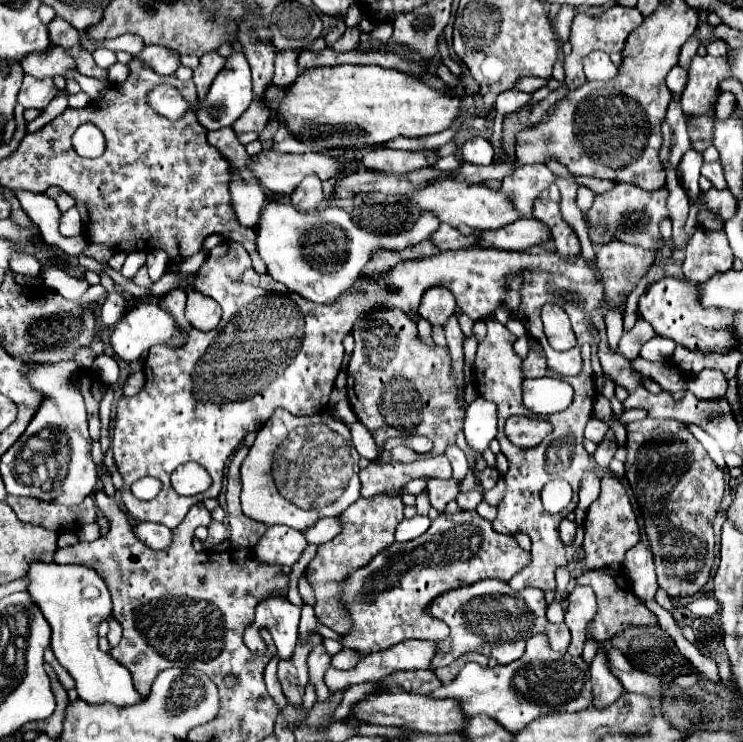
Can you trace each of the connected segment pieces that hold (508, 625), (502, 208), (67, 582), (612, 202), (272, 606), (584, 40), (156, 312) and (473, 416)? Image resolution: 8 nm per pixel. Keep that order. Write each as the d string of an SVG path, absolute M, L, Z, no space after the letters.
M485 579L467 587L453 589L433 601L429 611L433 617L445 621L451 627L451 635L445 641L437 641L437 653L431 661L431 669L445 667L469 651L479 651L497 659L497 663L507 665L525 653L527 637L533 637L541 631L549 631L551 649L559 653L565 653L571 643L571 633L565 621L551 623L547 619L547 603L541 589L527 587L513 591L509 583L501 583L499 579Z
M441 179L441 181L435 181L433 185L427 185L425 189L415 191L409 197L409 205L417 205L423 211L433 211L441 219L441 223L449 223L451 227L465 223L471 229L479 229L479 231L499 229L513 223L515 219L521 219L521 213L513 207L511 199L501 191L489 189L485 187L485 183L471 185L457 179Z
M39 561L31 563L27 577L31 581L29 593L51 625L51 649L59 663L73 675L79 697L91 705L113 703L125 707L139 703L143 697L133 689L129 671L97 647L97 627L111 615L111 595L103 577L87 565L57 565Z
M615 181L613 189L595 195L593 205L585 211L585 221L589 225L589 237L593 241L595 251L597 251L597 243L605 243L605 235L597 231L597 223L607 223L607 217L609 217L607 231L613 235L613 239L621 239L623 243L633 243L637 247L657 247L657 243L661 243L663 239L659 231L659 223L669 217L667 197L669 197L667 187L661 187L649 193L639 187L633 187L631 183L621 183L621 181Z
M271 595L269 599L257 605L255 625L267 627L271 631L279 659L289 659L289 655L293 655L293 647L297 645L299 615L299 607L277 595Z
M617 5L607 9L601 15L595 15L595 17L579 13L573 19L571 37L569 37L569 41L573 45L573 51L571 51L571 55L565 57L565 83L567 83L567 87L577 89L585 83L585 73L583 73L583 63L581 63L585 55L589 55L595 49L603 49L607 53L621 51L623 45L625 45L625 39L629 37L629 33L641 25L641 19L643 19L643 15L637 9L625 9L625 7L617 7Z
M139 303L137 307L129 309L123 319L115 325L115 331L111 335L111 347L123 361L137 361L155 345L185 345L185 331L181 331L181 327L175 325L175 319L157 303Z
M477 397L467 407L463 431L467 445L477 453L483 453L497 435L497 407L491 401Z

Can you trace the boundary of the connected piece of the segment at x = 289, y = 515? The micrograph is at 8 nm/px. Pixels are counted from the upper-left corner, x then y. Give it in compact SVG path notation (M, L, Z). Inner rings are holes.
M277 409L273 413L273 417L261 427L261 431L257 433L257 439L247 455L247 459L243 461L241 465L241 481L243 481L243 491L241 491L241 507L243 507L243 513L249 517L249 519L255 519L259 523L265 523L267 527L271 525L289 525L297 531L305 531L309 527L313 527L313 523L317 523L317 519L321 517L334 517L341 515L341 511L345 511L345 507L349 507L353 501L355 501L355 495L345 495L345 499L333 499L333 503L329 503L329 507L323 507L317 509L317 507L311 507L309 511L301 509L301 507L293 507L293 503L289 503L289 499L285 499L275 483L273 483L273 475L271 475L271 465L273 465L273 451L277 451L277 443L281 443L281 439L285 439L285 435L289 435L289 431L293 431L295 427L303 427L303 425L309 425L313 421L321 421L321 419L313 419L313 417L297 417L297 415L291 415L289 411L285 409ZM277 491L277 499L271 499L275 497Z

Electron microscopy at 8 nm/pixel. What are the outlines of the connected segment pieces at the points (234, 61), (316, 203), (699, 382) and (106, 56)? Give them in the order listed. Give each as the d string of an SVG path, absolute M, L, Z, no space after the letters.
M235 51L225 67L219 71L219 75L215 77L211 89L207 91L207 97L203 101L199 101L195 105L197 111L197 121L207 129L207 131L217 131L223 127L233 125L241 113L251 105L253 99L253 91L251 91L251 71L249 71L249 63L245 59L245 55L241 51Z
M315 175L305 177L289 199L291 199L291 205L297 207L299 211L319 211L321 201L325 199L323 181Z
M705 369L689 381L687 391L693 393L699 401L717 401L717 399L725 397L727 379L721 371Z
M109 49L93 51L93 59L95 59L95 63L97 63L99 67L103 67L103 69L109 69L113 63L117 63L115 53L113 53L113 51L109 51Z

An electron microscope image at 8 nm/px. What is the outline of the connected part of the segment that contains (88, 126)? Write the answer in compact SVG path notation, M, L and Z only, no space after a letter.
M83 123L73 135L73 147L77 155L95 159L95 157L101 157L105 151L105 137L101 129L95 127L93 123Z

